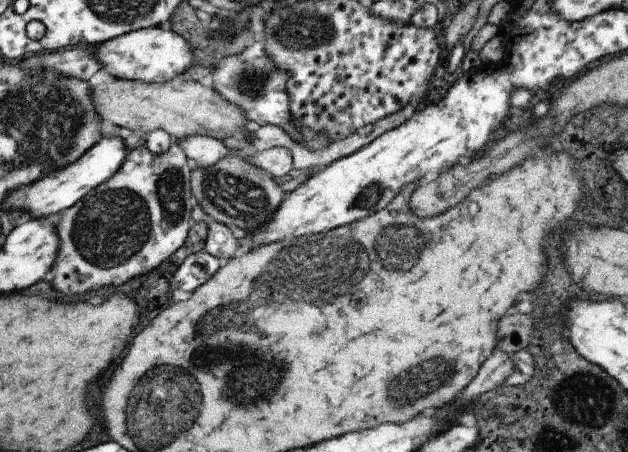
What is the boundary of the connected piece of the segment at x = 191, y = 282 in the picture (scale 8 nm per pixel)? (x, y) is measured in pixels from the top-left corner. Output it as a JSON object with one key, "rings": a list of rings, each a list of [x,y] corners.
{"rings":[[[205,250],[193,253],[185,258],[173,274],[170,284],[172,290],[192,292],[202,286],[220,268],[220,262],[215,256]]]}

